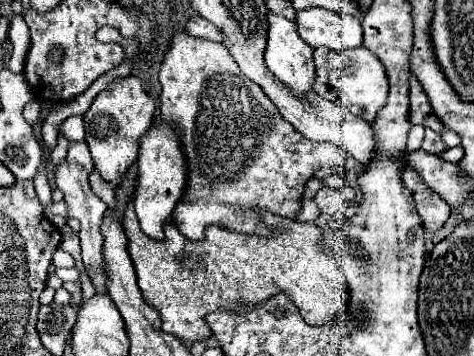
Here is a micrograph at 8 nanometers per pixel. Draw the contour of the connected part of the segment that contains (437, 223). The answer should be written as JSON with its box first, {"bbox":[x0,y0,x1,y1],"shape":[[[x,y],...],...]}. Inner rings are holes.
{"bbox":[403,167,451,233],"shape":[[[409,167],[403,169],[403,183],[413,195],[423,229],[437,233],[449,219],[449,211],[451,211],[449,205],[439,195],[429,191],[429,187],[425,187],[425,183],[421,183],[419,175]]]}

